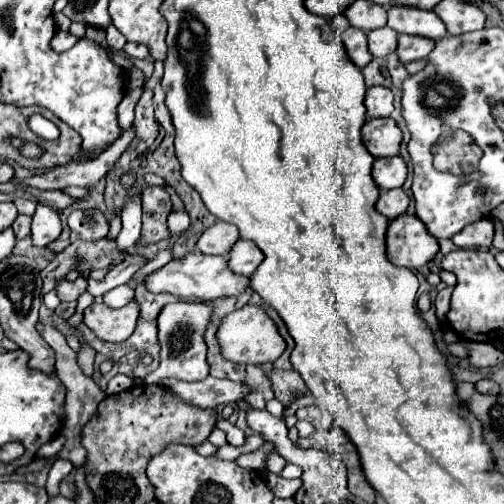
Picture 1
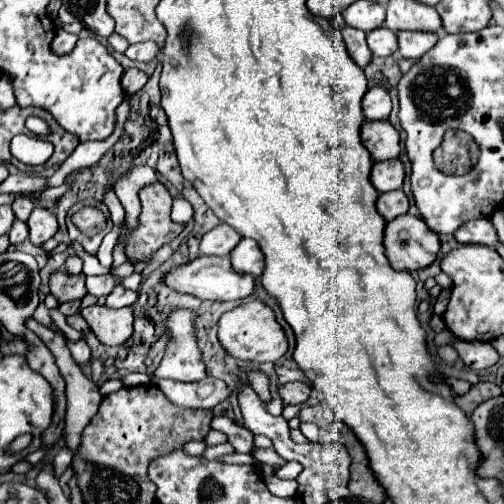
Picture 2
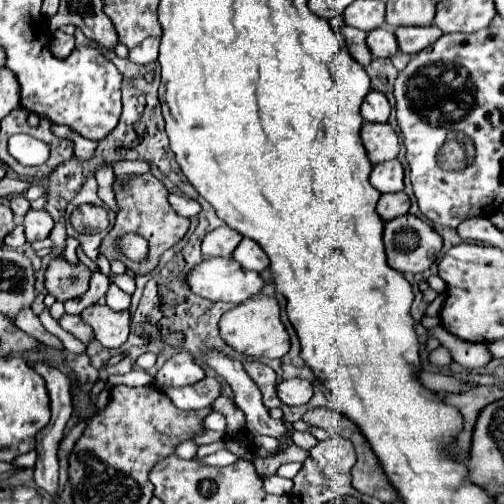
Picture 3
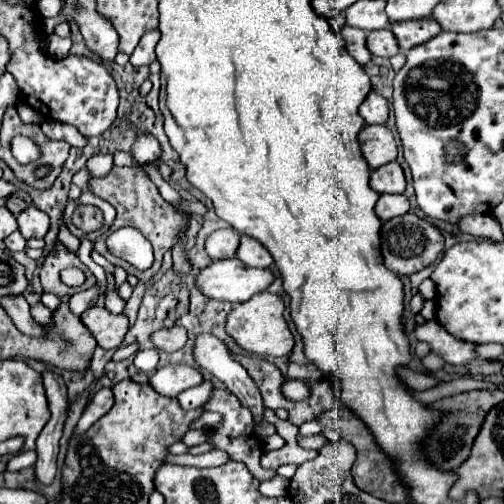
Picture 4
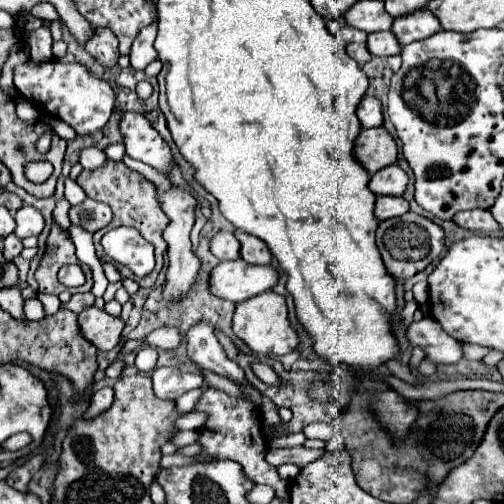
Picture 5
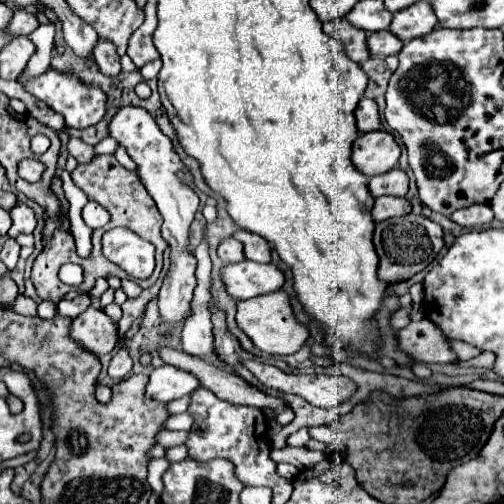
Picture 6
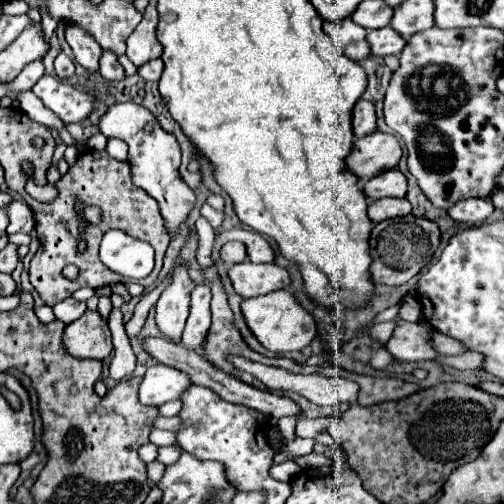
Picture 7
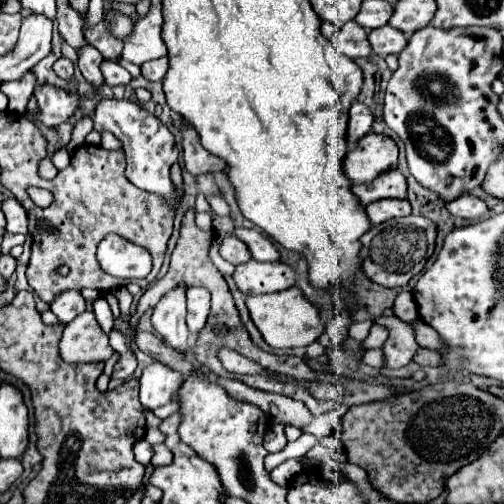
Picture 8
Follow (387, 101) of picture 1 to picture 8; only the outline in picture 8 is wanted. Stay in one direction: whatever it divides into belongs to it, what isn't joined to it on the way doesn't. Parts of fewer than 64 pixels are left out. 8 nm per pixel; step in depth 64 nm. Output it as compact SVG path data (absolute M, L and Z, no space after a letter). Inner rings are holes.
M354 102L350 108L350 122L348 122L348 146L356 144L362 136L366 136L372 128L372 112L368 106Z

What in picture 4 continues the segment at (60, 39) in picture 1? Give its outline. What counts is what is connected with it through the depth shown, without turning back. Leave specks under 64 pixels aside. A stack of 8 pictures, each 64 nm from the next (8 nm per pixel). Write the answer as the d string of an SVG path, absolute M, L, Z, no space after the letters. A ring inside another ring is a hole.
M50 34L50 38L48 38L48 56L58 58L58 60L66 58L70 46L72 46L70 38L60 38L56 34Z

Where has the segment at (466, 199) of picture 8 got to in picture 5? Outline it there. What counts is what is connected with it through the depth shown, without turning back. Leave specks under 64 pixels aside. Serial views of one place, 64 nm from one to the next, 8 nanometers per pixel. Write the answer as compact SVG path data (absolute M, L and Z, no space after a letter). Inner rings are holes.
M466 210L466 212L458 212L454 218L452 218L458 226L462 228L468 228L468 230L482 230L482 232L488 232L488 234L496 234L498 232L498 224L494 220L494 216L490 214L490 210Z

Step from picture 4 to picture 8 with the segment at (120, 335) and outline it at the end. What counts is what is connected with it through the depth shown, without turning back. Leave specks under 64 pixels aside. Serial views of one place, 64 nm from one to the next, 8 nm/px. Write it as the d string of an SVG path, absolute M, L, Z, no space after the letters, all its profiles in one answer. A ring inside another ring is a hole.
M82 312L76 320L64 326L60 340L60 358L64 362L106 362L112 354L114 348L92 312Z

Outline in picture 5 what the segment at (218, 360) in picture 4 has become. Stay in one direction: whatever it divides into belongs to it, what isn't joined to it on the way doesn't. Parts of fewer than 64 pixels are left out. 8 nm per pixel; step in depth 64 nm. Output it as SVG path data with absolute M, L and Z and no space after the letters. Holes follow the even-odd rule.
M198 322L196 326L192 326L186 332L186 352L188 358L198 364L200 368L212 368L212 372L220 372L220 376L234 376L234 380L244 380L244 370L240 366L236 366L232 360L228 360L228 356L224 356L224 350L220 348L220 342L214 336L214 328L210 322Z

